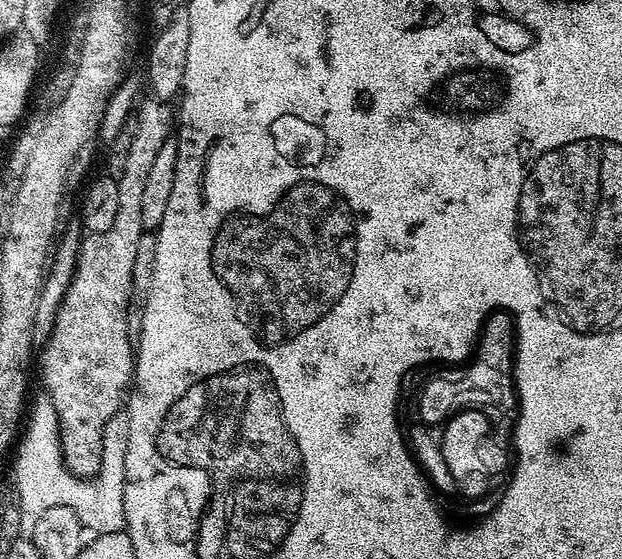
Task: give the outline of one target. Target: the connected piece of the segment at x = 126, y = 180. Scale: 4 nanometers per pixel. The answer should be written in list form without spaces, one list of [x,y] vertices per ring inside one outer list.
[[[148,98],[141,104],[141,108],[136,109],[138,121],[134,137],[131,138],[130,150],[127,152],[127,162],[124,163],[123,178],[117,182],[119,186],[119,214],[115,214],[115,223],[111,225],[111,230],[103,230],[102,232],[90,232],[84,238],[85,241],[81,244],[81,249],[77,252],[77,265],[73,268],[73,277],[69,280],[69,289],[65,292],[65,297],[61,300],[61,305],[57,308],[57,317],[53,320],[53,333],[49,336],[49,345],[45,348],[45,353],[40,353],[39,364],[41,360],[41,376],[45,379],[45,388],[47,391],[47,399],[52,402],[57,411],[57,422],[61,429],[61,457],[65,459],[65,466],[75,476],[82,478],[92,478],[97,475],[99,466],[101,465],[101,454],[103,446],[101,439],[103,438],[103,430],[107,426],[107,422],[112,416],[122,411],[123,405],[127,400],[127,389],[130,387],[131,381],[135,376],[135,344],[129,334],[127,326],[127,310],[129,309],[129,301],[133,296],[133,275],[131,270],[135,266],[135,249],[141,233],[146,231],[143,226],[143,218],[141,216],[141,196],[143,194],[143,182],[147,178],[148,172],[151,170],[152,164],[155,162],[155,157],[158,156],[163,142],[167,142],[175,132],[175,112],[169,109],[170,105],[164,100],[156,98]]]

